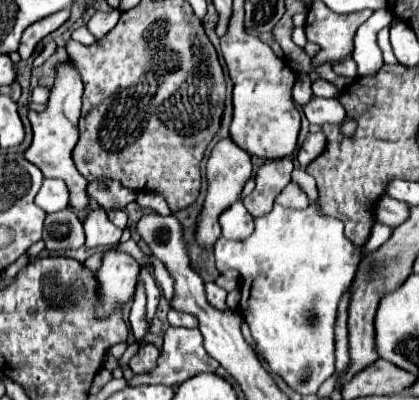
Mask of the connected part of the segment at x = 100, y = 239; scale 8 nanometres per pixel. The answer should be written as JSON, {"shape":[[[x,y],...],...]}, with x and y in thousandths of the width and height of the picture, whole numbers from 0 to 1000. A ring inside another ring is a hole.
{"shape":[[[215,520],[200,550],[210,620],[267,620],[286,605],[291,575],[277,570],[243,520]]]}

